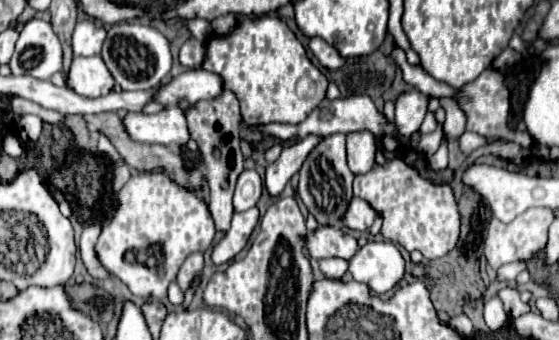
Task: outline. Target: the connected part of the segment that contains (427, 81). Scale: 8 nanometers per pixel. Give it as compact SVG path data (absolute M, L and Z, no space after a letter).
M394 48L392 50L392 60L400 66L403 73L403 79L407 83L411 83L410 86L414 86L416 90L424 92L426 96L438 96L438 98L456 98L460 92L454 90L452 86L444 84L444 82L438 82L432 78L427 72L425 72L419 65L413 67L413 65L406 62L406 54L402 48Z

